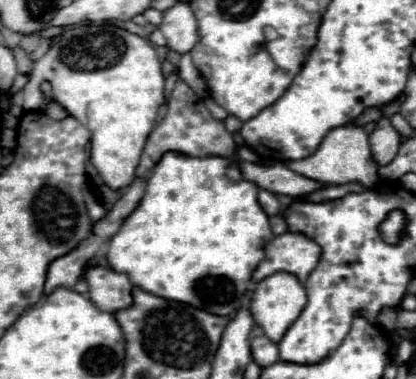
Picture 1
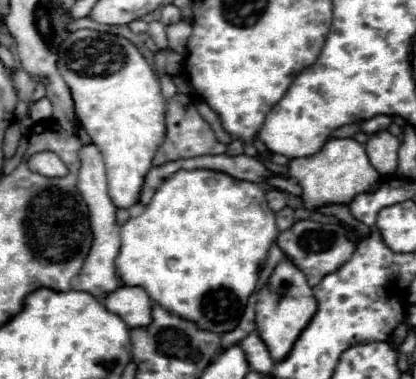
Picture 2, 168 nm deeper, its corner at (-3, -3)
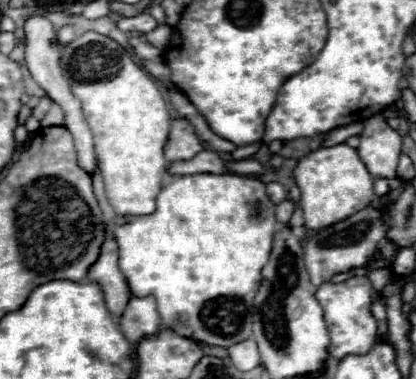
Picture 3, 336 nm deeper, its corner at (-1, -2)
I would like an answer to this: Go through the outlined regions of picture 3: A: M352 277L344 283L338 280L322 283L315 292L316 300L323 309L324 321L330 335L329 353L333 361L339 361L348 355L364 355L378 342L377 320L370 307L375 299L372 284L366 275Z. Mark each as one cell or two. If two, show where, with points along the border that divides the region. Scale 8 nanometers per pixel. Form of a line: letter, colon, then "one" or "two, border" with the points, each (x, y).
A: one

